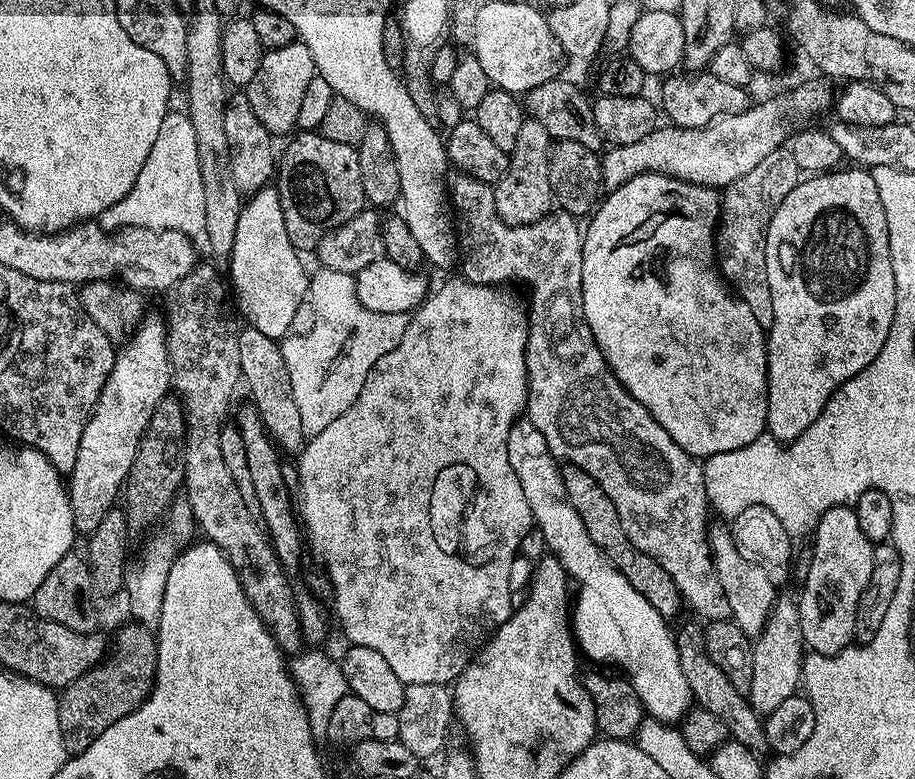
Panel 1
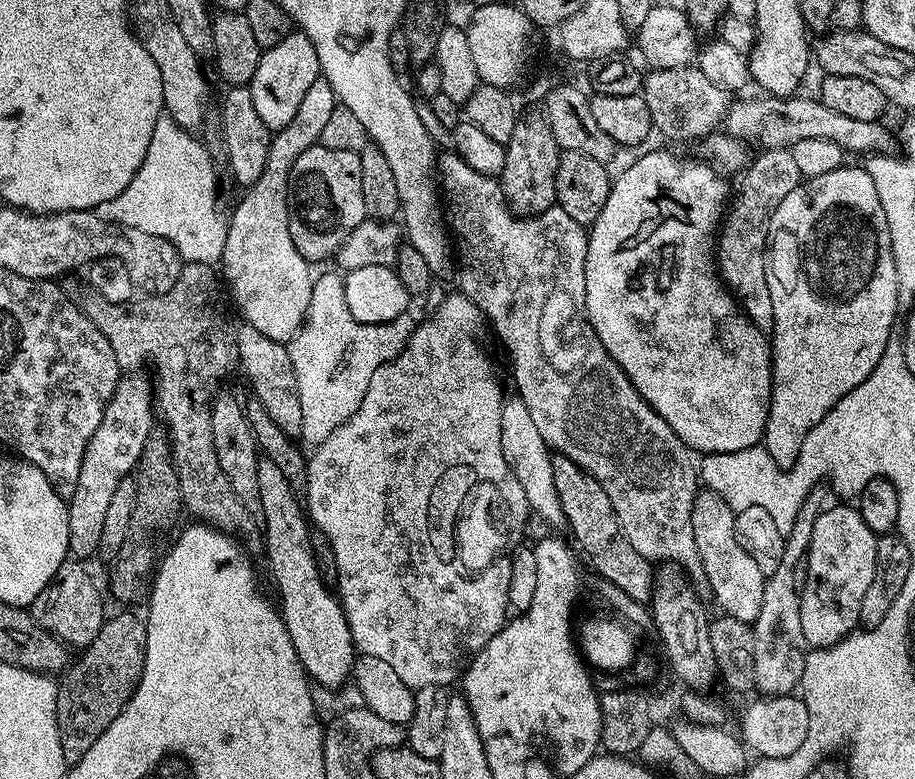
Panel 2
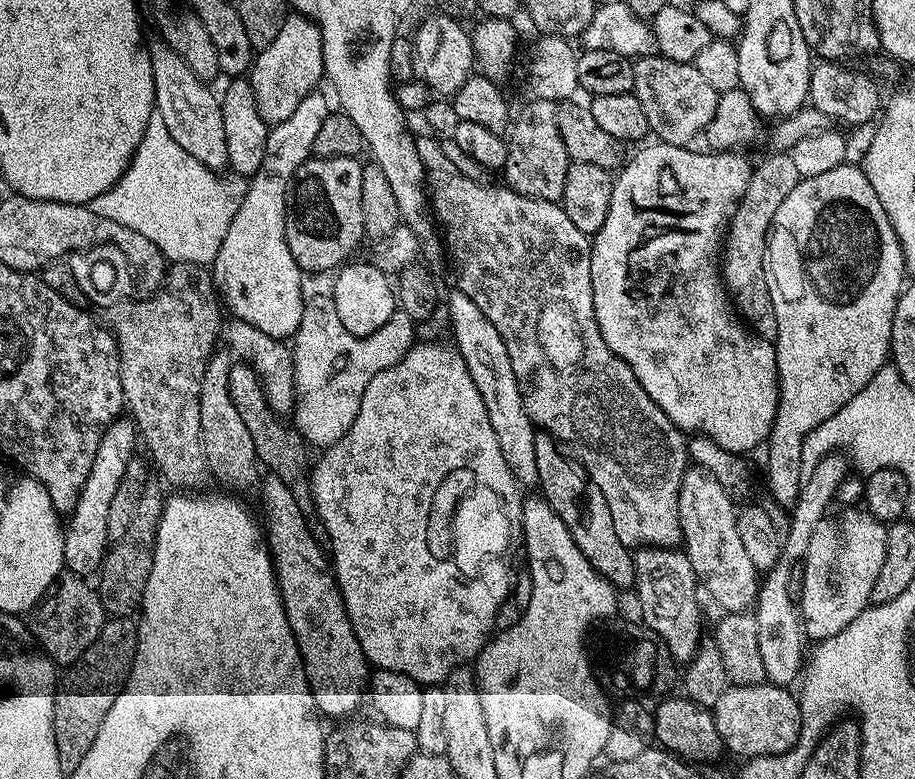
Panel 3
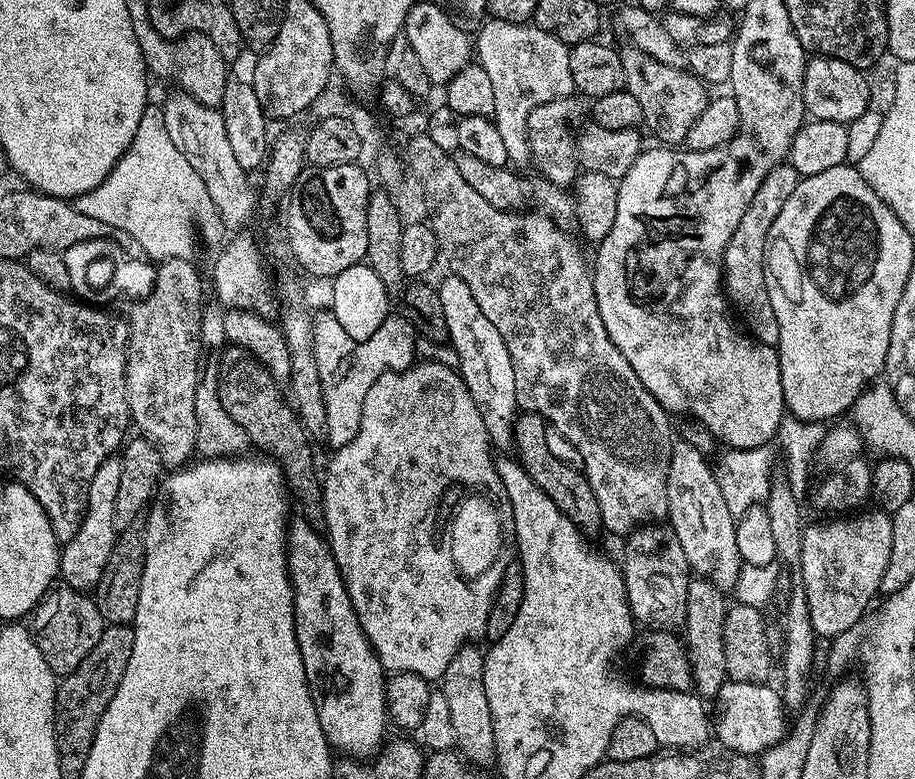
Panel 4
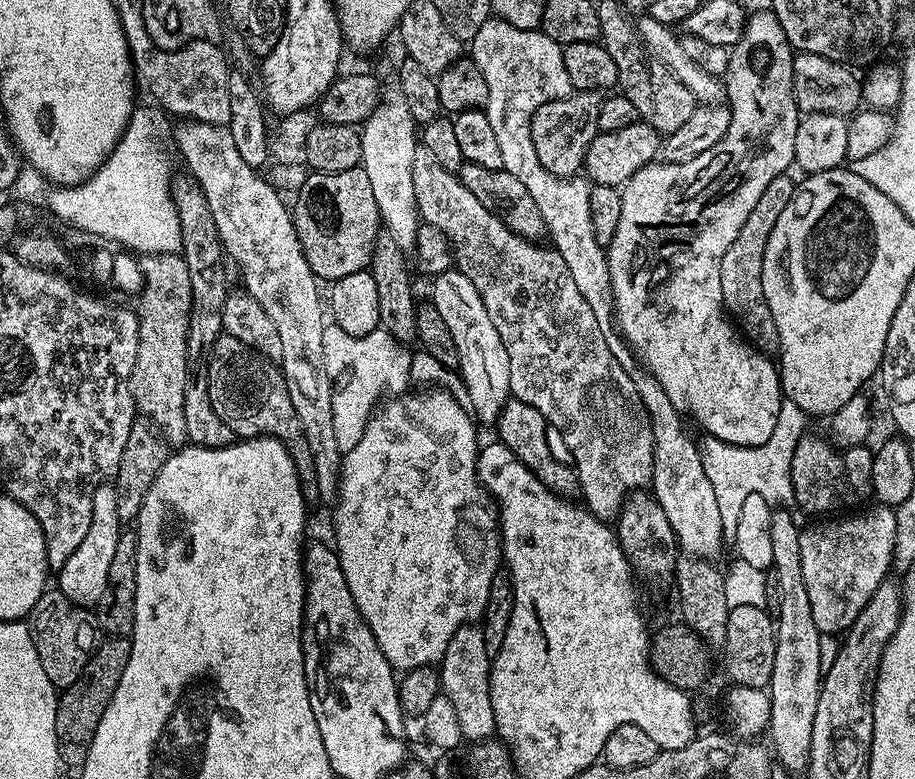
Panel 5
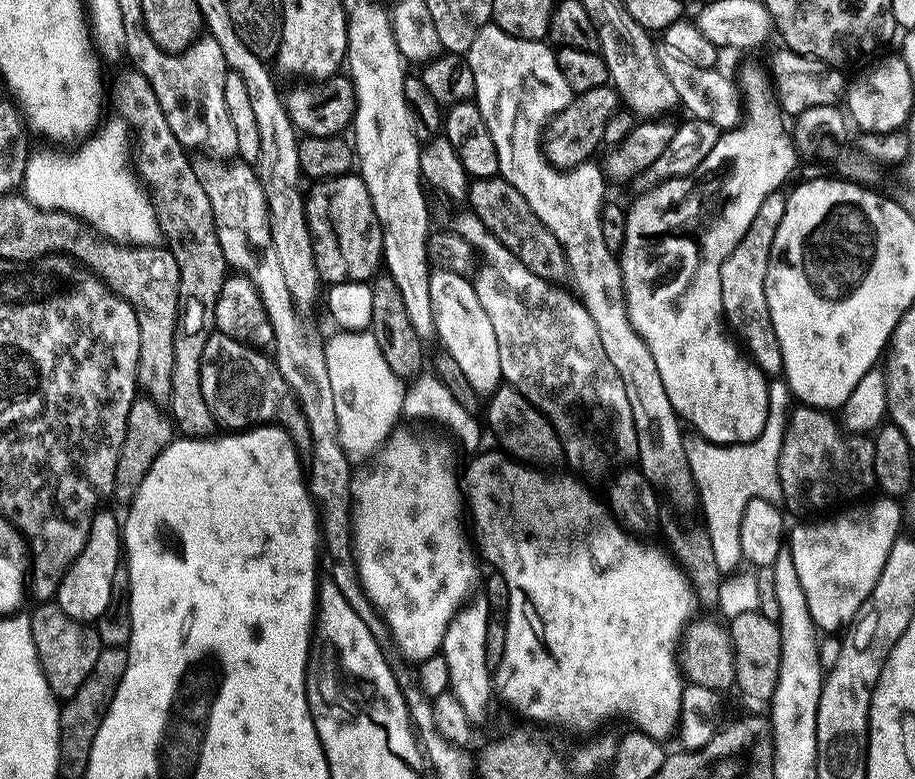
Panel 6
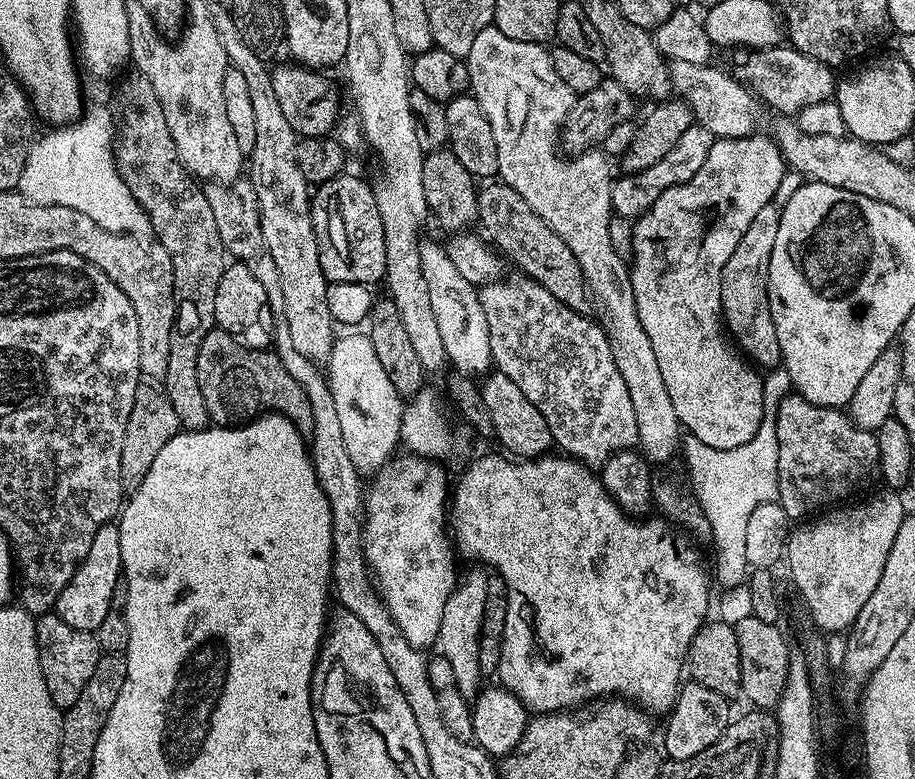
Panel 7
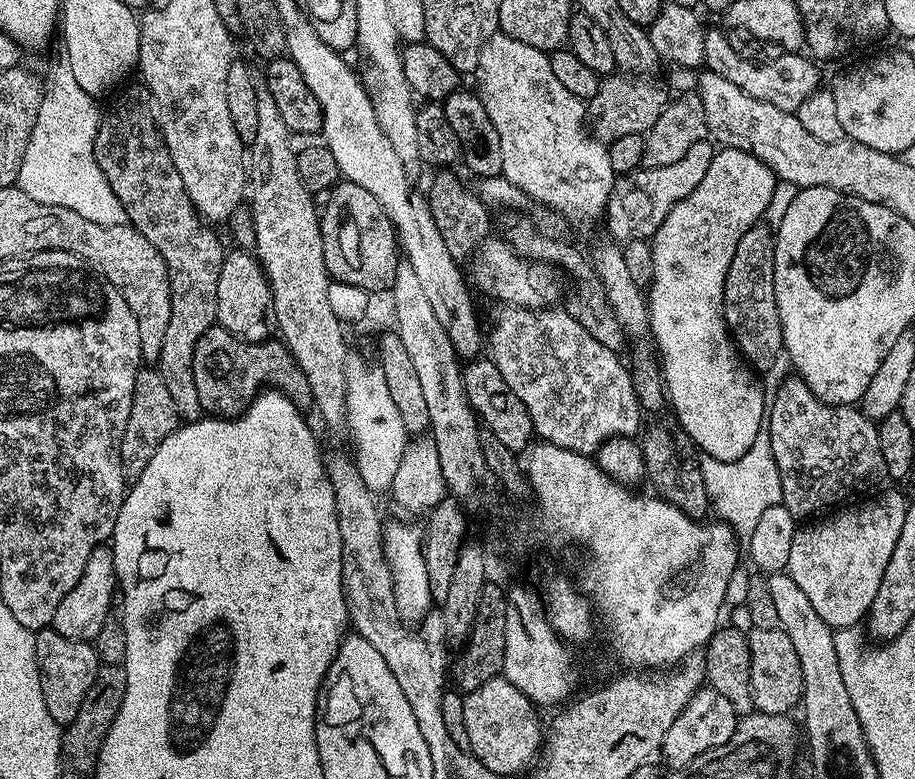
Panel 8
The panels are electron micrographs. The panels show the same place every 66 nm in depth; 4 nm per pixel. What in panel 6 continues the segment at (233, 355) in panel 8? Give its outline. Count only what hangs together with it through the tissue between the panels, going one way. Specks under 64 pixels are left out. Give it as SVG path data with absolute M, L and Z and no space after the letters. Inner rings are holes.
M213 332L206 350L202 350L202 398L224 430L247 430L261 426L280 428L294 442L296 451L308 454L312 449L310 425L302 414L296 396L267 351L251 348L221 332Z

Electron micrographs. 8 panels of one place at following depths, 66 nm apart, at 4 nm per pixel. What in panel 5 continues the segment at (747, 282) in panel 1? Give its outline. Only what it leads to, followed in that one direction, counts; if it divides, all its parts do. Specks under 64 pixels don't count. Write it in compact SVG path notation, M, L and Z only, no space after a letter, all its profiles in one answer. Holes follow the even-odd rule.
M788 174L779 176L766 186L754 210L750 210L750 218L746 218L742 230L738 230L738 238L734 238L730 250L726 250L726 258L722 258L722 298L727 315L738 325L744 339L765 354L779 353L780 339L778 326L774 326L774 314L770 314L770 306L762 290L762 258L766 254L766 242L770 238L770 230L774 230L774 222L778 222L782 210L786 210L796 192L797 185L794 180L792 184L790 177Z

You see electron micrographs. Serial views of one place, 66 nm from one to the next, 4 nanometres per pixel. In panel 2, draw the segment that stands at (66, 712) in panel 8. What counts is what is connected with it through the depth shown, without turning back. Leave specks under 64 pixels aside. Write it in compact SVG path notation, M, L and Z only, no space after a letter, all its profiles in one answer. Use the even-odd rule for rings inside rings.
M76 558L64 560L46 590L42 590L42 594L38 594L38 598L34 598L30 605L32 617L34 622L38 622L38 626L76 650L87 648L90 642L94 642L94 638L98 638L98 630L102 630L106 619L104 600L100 597L91 574L80 564L83 563Z

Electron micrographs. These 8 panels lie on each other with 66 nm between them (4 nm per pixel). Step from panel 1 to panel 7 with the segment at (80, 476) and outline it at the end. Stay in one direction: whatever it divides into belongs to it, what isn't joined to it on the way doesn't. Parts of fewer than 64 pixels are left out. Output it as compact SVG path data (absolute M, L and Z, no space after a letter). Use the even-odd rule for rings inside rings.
M105 522L97 527L94 542L90 542L90 550L86 558L78 566L74 578L62 590L56 599L54 611L67 624L76 630L95 633L103 624L107 612L111 609L111 598L114 597L114 584L122 576L120 563L120 529L115 523Z

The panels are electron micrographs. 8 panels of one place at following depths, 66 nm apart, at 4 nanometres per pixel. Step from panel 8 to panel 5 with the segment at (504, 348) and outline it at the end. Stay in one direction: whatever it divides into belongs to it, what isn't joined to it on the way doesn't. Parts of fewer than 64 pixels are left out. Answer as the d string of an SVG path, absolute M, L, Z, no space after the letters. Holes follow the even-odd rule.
M423 146L417 147L414 154L413 182L420 220L425 224L434 226L434 230L442 230L442 234L446 234L446 238L452 244L452 258L455 267L462 274L466 274L466 278L470 278L470 282L474 282L474 290L478 290L478 294L482 298L482 306L486 306L486 314L490 314L490 322L494 322L494 330L498 330L498 338L502 338L502 346L506 346L506 355L510 358L510 390L512 396L530 406L534 406L534 410L541 412L544 419L548 421L555 431L556 428L560 431L565 446L572 451L570 460L575 467L576 476L580 479L580 492L585 500L583 500L583 503L588 511L595 514L599 520L605 522L615 521L620 514L620 507L624 504L625 496L629 492L643 489L651 481L656 443L652 437L652 424L648 420L638 390L632 381L632 373L627 372L617 362L614 354L610 352L610 346L606 346L605 332L598 326L598 318L594 318L594 310L590 310L586 298L582 298L581 291L574 284L574 278L570 276L570 270L566 268L566 262L562 258L562 254L556 252L556 249L551 246L540 248L544 246L531 240L523 240L518 234L510 231L493 212L486 210L486 206L482 206L482 202L478 202L478 198L474 198L474 194L470 194L470 190L466 190L466 186L462 186L459 175L438 166L438 162L434 162L434 156Z

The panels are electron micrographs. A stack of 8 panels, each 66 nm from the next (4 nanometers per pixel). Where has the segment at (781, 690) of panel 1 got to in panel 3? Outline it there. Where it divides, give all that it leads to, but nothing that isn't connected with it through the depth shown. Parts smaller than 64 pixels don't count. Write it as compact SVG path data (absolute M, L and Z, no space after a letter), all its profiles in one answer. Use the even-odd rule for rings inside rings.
M843 451L825 452L815 463L812 473L810 468L806 479L801 483L795 504L791 505L790 519L782 536L778 562L769 572L763 573L756 589L754 615L758 622L758 651L762 653L762 666L767 683L772 685L792 686L792 683L795 685L805 667L804 621L800 618L798 604L791 601L789 597L790 570L793 569L796 560L804 559L806 550L810 546L810 537L814 535L814 526L818 526L818 522L824 519L831 509L828 507L837 499L840 484L850 476L850 461Z

